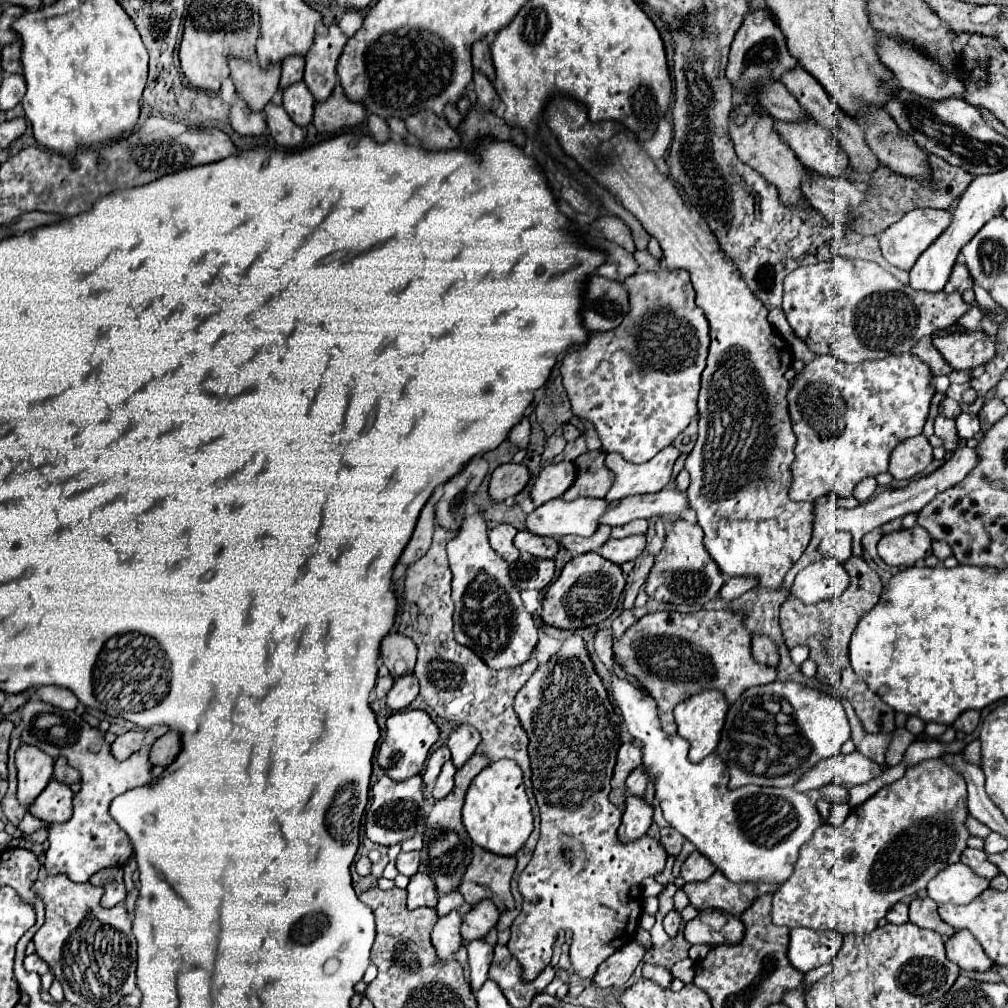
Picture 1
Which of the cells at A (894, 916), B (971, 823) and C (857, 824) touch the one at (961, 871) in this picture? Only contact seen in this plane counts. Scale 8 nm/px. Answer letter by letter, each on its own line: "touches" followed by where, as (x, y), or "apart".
A: apart
B: apart
C: touches (939, 871)

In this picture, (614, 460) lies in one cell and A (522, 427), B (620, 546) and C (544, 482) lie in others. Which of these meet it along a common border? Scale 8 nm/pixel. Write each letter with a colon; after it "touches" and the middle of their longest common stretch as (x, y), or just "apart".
A: apart
B: apart
C: apart

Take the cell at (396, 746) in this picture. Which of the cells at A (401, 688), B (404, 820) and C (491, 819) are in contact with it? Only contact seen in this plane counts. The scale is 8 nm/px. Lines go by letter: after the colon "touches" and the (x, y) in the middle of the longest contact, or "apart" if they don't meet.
A: touches (400, 710)
B: touches (402, 779)
C: apart

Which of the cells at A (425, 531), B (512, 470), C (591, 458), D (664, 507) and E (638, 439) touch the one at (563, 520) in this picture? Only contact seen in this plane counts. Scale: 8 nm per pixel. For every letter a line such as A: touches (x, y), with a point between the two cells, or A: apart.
A: apart
B: apart
C: touches (580, 497)
D: touches (602, 513)
E: apart

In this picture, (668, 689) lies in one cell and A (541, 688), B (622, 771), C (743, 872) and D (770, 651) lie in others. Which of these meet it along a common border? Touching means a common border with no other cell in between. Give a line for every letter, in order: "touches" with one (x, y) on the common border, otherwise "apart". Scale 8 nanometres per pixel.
A: apart
B: apart
C: touches (659, 718)
D: touches (754, 657)

